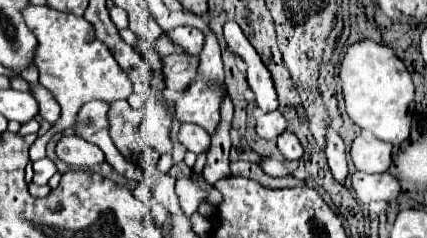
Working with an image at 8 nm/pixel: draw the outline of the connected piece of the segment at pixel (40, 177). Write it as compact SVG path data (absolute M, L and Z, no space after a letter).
M47 157L37 161L37 163L33 163L33 171L35 171L35 175L33 175L35 185L47 185L47 181L57 173L53 161L47 159Z

